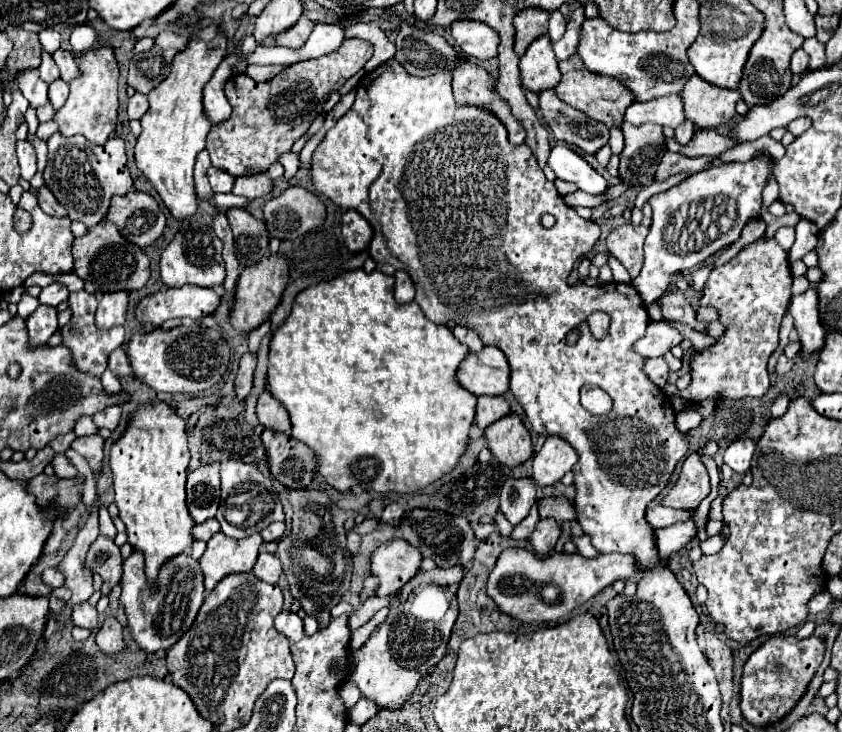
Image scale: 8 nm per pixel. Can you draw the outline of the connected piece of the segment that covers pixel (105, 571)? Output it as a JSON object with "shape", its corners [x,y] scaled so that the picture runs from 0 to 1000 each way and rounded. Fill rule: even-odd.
{"shape":[[[119,730],[102,757],[102,773],[109,784],[121,787],[124,792],[121,814],[128,814],[131,806],[143,795],[143,784],[145,784],[143,749],[135,743],[135,738]]]}

